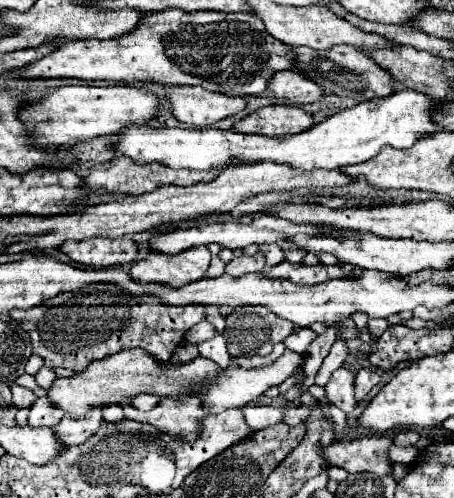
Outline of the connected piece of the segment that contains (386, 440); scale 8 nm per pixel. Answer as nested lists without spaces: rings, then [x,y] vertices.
[[[376,435],[376,437],[358,437],[358,439],[344,439],[334,441],[322,457],[326,459],[328,467],[342,467],[348,473],[362,473],[370,471],[376,475],[390,473],[388,461],[388,447],[392,445],[390,437]]]

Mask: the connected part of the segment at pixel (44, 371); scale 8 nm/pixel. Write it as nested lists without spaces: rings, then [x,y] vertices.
[[[42,367],[42,369],[40,369],[40,373],[36,375],[36,381],[38,381],[38,385],[40,385],[40,387],[50,389],[50,387],[52,387],[52,383],[54,383],[54,371],[52,371],[52,369],[48,369],[48,367]]]

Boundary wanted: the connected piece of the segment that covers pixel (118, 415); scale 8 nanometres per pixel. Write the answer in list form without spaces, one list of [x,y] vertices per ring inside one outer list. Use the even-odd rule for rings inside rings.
[[[112,405],[102,411],[102,416],[107,422],[119,423],[124,417],[123,408],[120,405]]]

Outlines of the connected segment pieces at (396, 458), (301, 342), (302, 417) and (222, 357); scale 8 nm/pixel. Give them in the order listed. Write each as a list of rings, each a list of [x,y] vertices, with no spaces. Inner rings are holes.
[[[390,447],[390,461],[392,463],[404,463],[410,465],[414,459],[418,457],[418,449],[416,447]]]
[[[298,329],[292,335],[288,335],[288,339],[284,341],[286,349],[296,351],[296,353],[306,353],[308,345],[316,339],[316,333],[312,329]]]
[[[290,407],[290,409],[286,409],[284,423],[288,423],[288,425],[298,425],[298,423],[306,421],[308,415],[310,415],[310,409],[306,409],[306,407]]]
[[[216,335],[214,339],[200,343],[198,351],[200,351],[202,357],[208,357],[214,363],[218,363],[222,369],[226,369],[230,365],[230,355],[226,351],[226,341],[224,341],[222,335]]]

